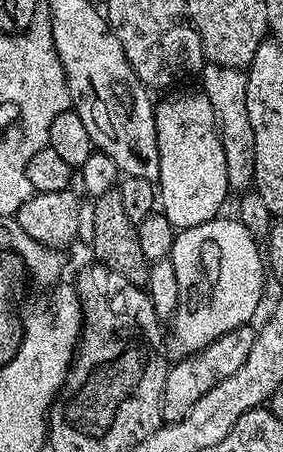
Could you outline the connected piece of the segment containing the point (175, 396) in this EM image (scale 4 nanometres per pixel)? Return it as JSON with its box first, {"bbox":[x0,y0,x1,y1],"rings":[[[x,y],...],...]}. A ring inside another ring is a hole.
{"bbox":[162,323,258,424],"rings":[[[253,323],[242,324],[236,330],[228,330],[228,334],[220,334],[208,346],[204,346],[199,352],[191,352],[183,355],[182,360],[178,360],[169,365],[164,378],[164,398],[162,399],[162,419],[166,424],[175,424],[180,418],[184,418],[224,378],[236,374],[240,366],[244,366],[244,358],[252,350],[252,342],[256,342],[258,337]]]}

